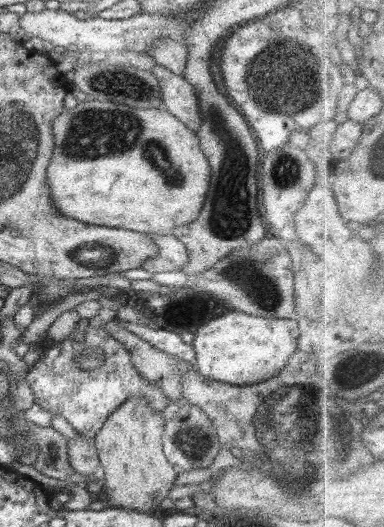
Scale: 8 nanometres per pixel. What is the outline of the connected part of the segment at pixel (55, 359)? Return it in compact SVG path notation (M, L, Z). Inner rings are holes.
M90 324L84 333L85 341L73 341L75 330L64 340L52 341L45 353L30 366L25 380L34 390L35 401L43 410L62 416L71 426L83 436L94 438L105 424L107 417L117 410L132 396L146 398L154 412L162 412L169 404L167 398L158 386L145 380L135 368L130 352L123 343L113 339L104 328L92 327ZM86 348L104 350L104 361L96 367L82 369L76 365L76 358Z

